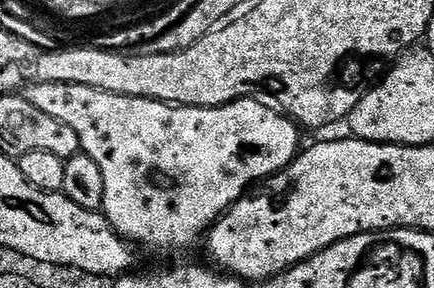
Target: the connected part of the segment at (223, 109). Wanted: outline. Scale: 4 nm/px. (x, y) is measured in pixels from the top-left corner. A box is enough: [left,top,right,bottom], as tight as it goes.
[23,82,302,248]

